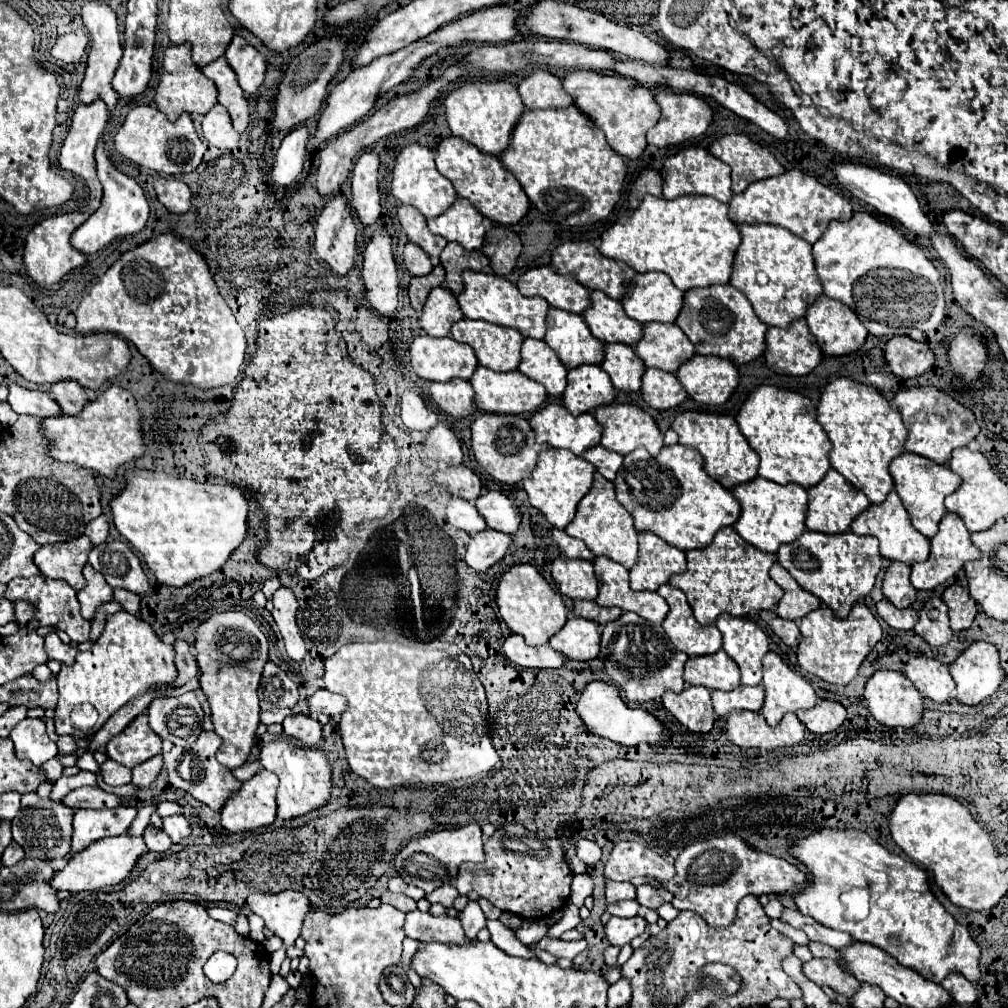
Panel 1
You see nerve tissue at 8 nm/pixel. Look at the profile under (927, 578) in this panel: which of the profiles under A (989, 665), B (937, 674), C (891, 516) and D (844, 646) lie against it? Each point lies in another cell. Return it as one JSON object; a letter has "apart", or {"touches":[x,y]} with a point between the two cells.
{"A":"apart","B":"apart","C":{"touches":[928,554]},"D":"apart"}

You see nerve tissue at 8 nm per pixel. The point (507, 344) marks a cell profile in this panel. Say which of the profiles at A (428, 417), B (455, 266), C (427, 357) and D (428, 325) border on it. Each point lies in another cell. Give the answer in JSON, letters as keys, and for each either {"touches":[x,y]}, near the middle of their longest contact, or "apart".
{"A":"apart","B":"apart","C":{"touches":[466,345]},"D":{"touches":[453,324]}}

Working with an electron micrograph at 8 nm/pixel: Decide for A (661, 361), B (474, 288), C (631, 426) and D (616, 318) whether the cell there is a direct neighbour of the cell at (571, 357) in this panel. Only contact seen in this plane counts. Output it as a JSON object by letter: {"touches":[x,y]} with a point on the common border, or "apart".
{"A":"apart","B":{"touches":[545,322]},"C":"apart","D":{"touches":[590,330]}}

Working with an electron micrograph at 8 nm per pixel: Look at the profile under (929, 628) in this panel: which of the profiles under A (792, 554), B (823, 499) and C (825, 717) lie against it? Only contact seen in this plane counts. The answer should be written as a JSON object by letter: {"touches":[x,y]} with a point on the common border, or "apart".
{"A":"apart","B":"apart","C":"apart"}

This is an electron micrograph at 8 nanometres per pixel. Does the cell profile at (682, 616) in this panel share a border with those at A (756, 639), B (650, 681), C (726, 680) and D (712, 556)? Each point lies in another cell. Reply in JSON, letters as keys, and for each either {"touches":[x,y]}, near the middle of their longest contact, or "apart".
{"A":{"touches":[721,634]},"B":{"touches":[671,641]},"C":{"touches":[705,654]},"D":{"touches":[689,605]}}

